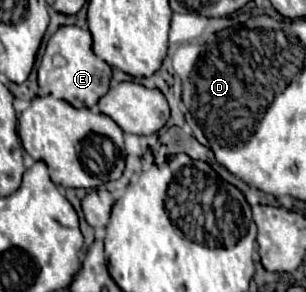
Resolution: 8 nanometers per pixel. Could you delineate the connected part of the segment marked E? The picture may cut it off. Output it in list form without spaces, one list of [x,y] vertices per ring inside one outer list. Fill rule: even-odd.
[[[66,25],[60,27],[48,41],[44,57],[42,57],[42,65],[38,69],[38,85],[42,89],[42,93],[52,95],[56,99],[64,99],[74,107],[88,107],[88,109],[96,109],[98,99],[108,91],[110,87],[110,77],[112,77],[112,69],[106,61],[102,61],[100,57],[94,55],[92,51],[92,35],[88,29],[76,27],[76,25]],[[54,55],[62,55],[66,59],[64,67],[56,67],[52,63]]]

